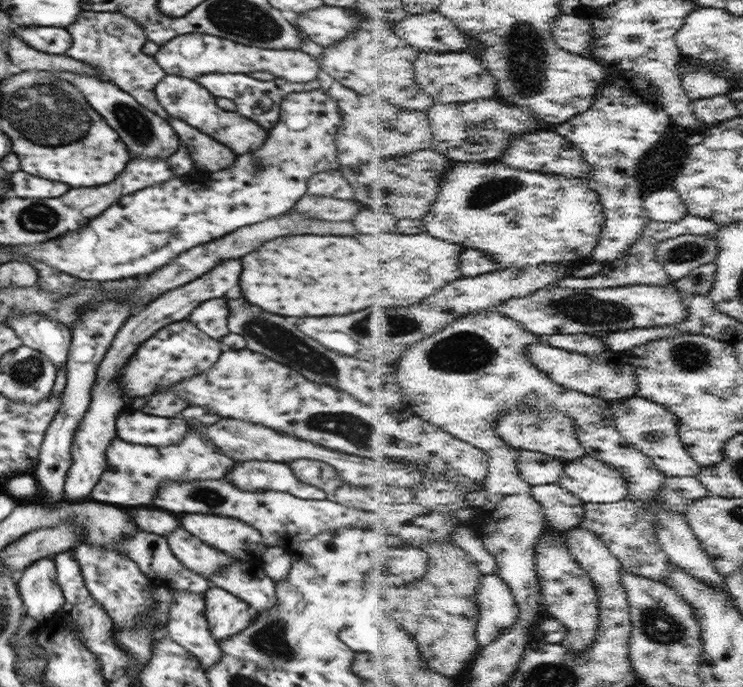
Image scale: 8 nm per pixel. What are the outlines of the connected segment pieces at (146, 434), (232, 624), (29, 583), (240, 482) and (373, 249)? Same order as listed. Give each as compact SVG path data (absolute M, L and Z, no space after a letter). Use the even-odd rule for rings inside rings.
M127 409L116 419L117 436L132 444L168 446L182 440L188 424L178 418L150 416L140 410Z
M213 586L202 595L205 598L208 628L216 640L242 632L258 616L257 610L249 608L243 600L223 588Z
M42 557L15 578L25 612L35 618L42 628L56 612L62 610L65 596L56 580L53 557Z
M252 460L238 464L226 480L232 480L238 488L248 488L248 492L256 490L276 490L276 492L287 492L303 500L325 500L326 493L319 488L304 484L296 480L292 469L280 462L270 460Z
M406 227L400 231L392 232L392 234L358 234L358 236L280 236L276 240L264 242L258 250L246 254L242 258L242 274L240 274L240 288L244 298L254 304L260 306L266 312L274 312L280 316L336 316L336 314L348 314L348 312L358 312L370 306L412 306L423 302L435 296L442 288L451 282L463 278L462 255L466 253L466 246L448 242L448 240L440 240L436 236L432 236L426 231L422 234L415 234L407 231Z

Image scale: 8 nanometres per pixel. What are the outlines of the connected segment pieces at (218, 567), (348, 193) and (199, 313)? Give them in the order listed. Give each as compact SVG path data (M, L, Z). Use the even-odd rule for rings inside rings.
M184 528L173 530L165 537L174 556L188 570L193 570L209 580L217 572L227 568L231 562L238 561L231 556L224 556L224 552L218 552L206 543L202 544Z
M340 168L311 176L308 181L308 194L312 194L312 196L330 196L330 198L340 198L340 200L355 198L354 189L342 176Z
M218 298L218 300L204 302L200 308L193 310L187 319L202 332L221 342L221 339L230 332L226 328L226 318L228 318L226 300Z

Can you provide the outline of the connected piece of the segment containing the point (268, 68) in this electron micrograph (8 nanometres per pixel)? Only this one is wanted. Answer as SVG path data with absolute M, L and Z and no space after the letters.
M183 34L176 36L160 46L154 58L164 69L167 75L196 76L210 73L250 74L250 72L270 72L278 78L286 78L288 82L308 82L317 78L319 64L312 60L312 56L300 50L268 50L268 48L256 48L256 46L244 46L236 44L226 38L218 36L204 36L204 34Z

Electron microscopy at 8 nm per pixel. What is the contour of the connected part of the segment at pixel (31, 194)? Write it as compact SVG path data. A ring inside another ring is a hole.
M26 172L12 174L12 192L20 198L52 198L68 192L68 184L56 184L52 180L42 180Z

